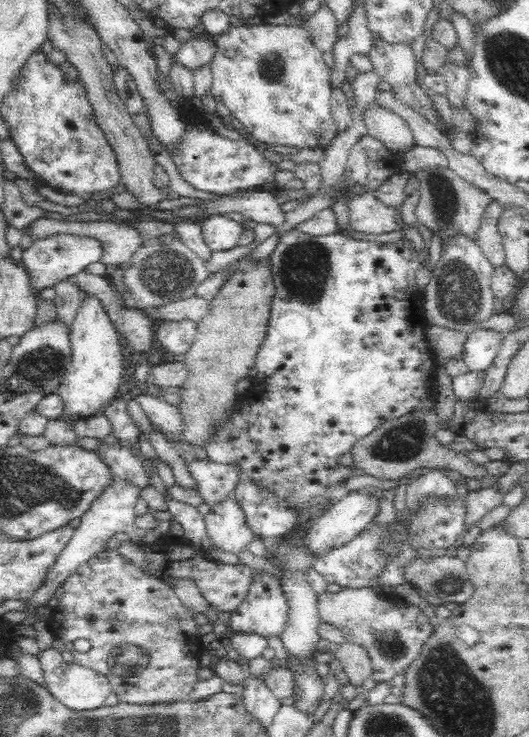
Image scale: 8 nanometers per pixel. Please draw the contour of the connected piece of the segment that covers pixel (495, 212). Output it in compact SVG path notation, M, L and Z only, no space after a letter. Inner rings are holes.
M493 200L485 208L480 227L474 238L494 268L504 265L506 258L504 243L500 233L498 233L498 222L502 212L504 212L503 206L498 201Z

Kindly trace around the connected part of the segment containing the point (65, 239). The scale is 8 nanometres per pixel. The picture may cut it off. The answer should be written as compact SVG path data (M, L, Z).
M55 233L46 238L33 238L29 248L22 251L20 261L28 275L32 295L38 298L42 288L50 288L60 280L68 279L72 275L80 274L89 264L100 260L100 241L80 235Z

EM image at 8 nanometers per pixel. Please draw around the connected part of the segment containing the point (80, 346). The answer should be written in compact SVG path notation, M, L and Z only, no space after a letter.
M87 294L80 302L70 325L69 339L73 360L56 392L64 402L64 413L69 414L71 419L95 415L108 406L124 386L124 353L120 348L120 335L95 294Z

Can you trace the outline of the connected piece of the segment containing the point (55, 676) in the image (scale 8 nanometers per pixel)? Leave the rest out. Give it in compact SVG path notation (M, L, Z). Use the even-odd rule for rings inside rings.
M54 647L41 651L39 661L43 670L45 686L51 691L55 700L71 710L90 711L104 707L106 699L113 693L113 687L107 676L80 664L64 661L61 653Z

